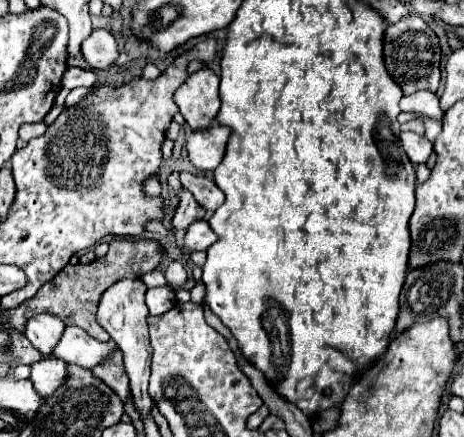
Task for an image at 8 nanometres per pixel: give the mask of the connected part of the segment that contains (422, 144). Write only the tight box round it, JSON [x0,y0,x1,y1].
[401,131,433,165]

